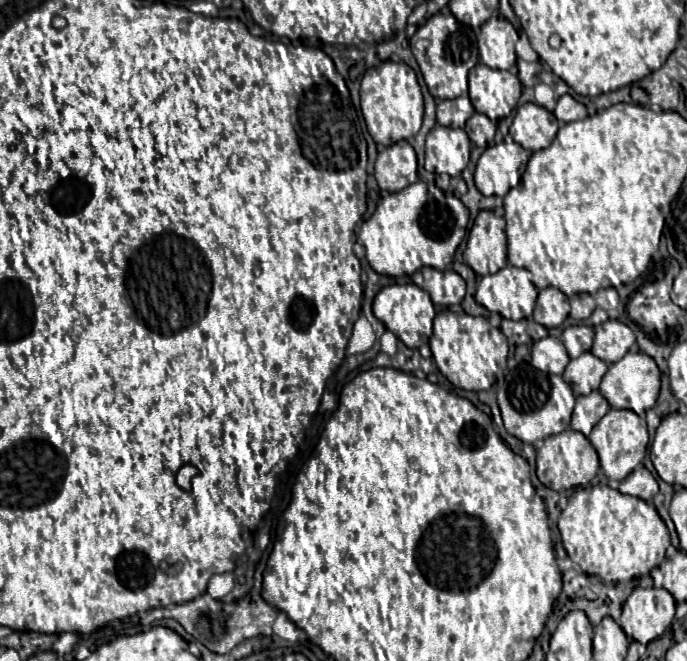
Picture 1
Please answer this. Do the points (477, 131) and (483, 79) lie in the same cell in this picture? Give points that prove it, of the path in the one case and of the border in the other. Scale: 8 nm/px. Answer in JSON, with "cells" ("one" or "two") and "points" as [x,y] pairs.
{"cells":"two","points":[[475,112],[485,114],[490,120],[492,120],[492,122],[497,123]]}

